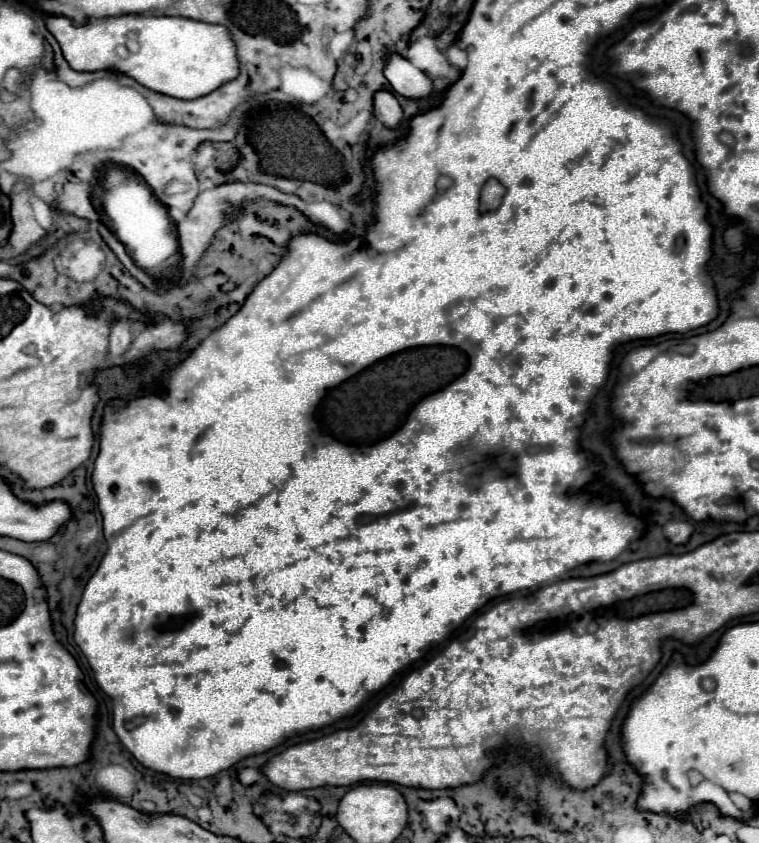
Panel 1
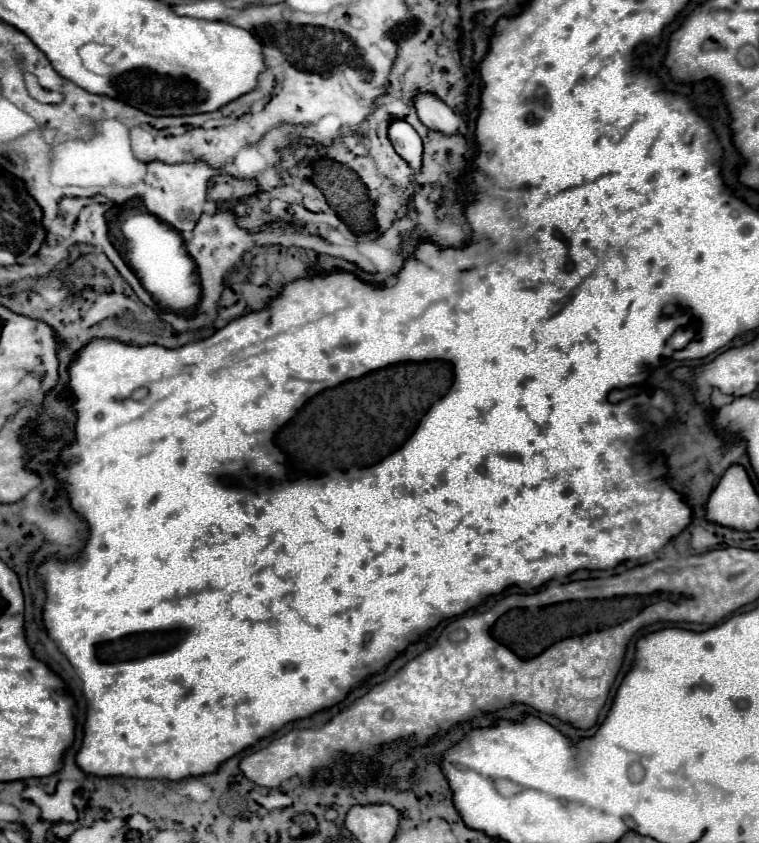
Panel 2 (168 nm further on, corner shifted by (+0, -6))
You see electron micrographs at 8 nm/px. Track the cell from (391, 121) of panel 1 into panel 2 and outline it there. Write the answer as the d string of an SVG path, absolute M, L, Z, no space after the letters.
M392 119L388 125L388 139L392 141L392 147L396 149L396 153L408 161L410 167L418 169L422 165L420 155L422 155L422 141L418 137L418 133L412 129L412 125L408 125L402 119Z

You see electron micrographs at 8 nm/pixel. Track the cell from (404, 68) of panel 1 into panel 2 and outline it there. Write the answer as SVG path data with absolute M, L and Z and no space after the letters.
M416 91L414 109L418 113L418 119L428 129L436 129L446 135L458 133L458 117L438 95L434 95L430 91Z

